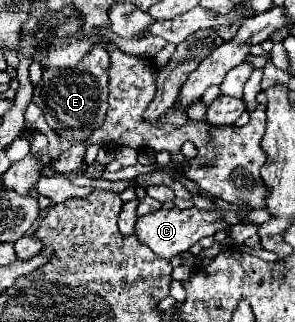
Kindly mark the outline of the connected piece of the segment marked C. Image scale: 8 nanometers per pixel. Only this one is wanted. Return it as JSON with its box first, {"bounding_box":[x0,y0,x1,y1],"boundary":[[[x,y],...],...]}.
{"bounding_box":[135,207,239,259],"boundary":[[[197,207],[183,209],[183,211],[181,209],[167,209],[167,211],[159,209],[159,211],[153,211],[153,213],[143,215],[143,217],[137,219],[135,235],[157,257],[173,259],[179,253],[187,251],[191,245],[195,245],[201,237],[215,235],[219,229],[229,229],[231,223],[239,223],[239,219],[233,211],[225,211],[225,209],[215,209],[215,211],[201,211]]]}

